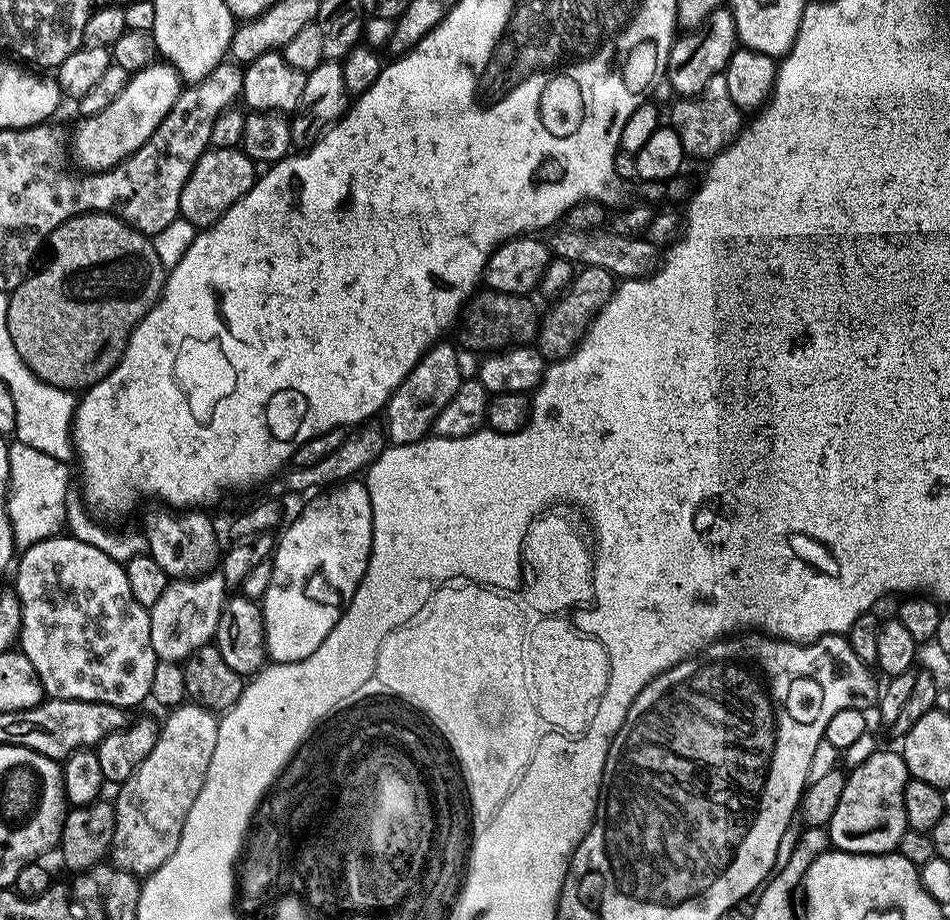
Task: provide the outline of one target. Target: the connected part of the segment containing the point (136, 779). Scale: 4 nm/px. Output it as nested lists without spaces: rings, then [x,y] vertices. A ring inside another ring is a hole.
[[[185,702],[173,708],[160,724],[158,742],[154,742],[154,750],[146,754],[142,766],[130,774],[124,783],[119,785],[120,792],[114,799],[116,821],[114,822],[114,838],[110,849],[110,860],[117,868],[129,872],[137,878],[147,878],[174,854],[178,842],[182,838],[182,826],[186,822],[186,814],[190,814],[190,806],[194,806],[194,798],[198,798],[198,790],[202,790],[202,782],[206,778],[206,770],[210,766],[210,758],[214,758],[214,742],[218,742],[218,720],[206,708],[195,702]]]

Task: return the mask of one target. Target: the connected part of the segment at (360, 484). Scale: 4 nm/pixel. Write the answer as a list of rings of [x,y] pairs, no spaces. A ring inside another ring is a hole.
[[[363,479],[346,480],[329,487],[323,494],[313,496],[316,497],[293,518],[292,525],[279,533],[274,555],[271,557],[270,586],[266,586],[262,607],[267,659],[277,664],[298,662],[314,654],[314,650],[322,646],[326,634],[334,630],[338,618],[344,613],[344,607],[354,594],[358,582],[362,582],[362,574],[366,574],[366,566],[372,553],[370,494]]]

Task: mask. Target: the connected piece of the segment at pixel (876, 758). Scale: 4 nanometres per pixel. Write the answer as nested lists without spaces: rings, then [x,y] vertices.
[[[899,751],[872,752],[852,773],[849,771],[834,818],[826,826],[831,847],[871,856],[897,851],[902,834],[909,831],[904,801],[909,779],[908,767]]]

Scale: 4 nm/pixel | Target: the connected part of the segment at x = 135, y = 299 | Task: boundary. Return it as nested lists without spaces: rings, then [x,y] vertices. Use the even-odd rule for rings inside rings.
[[[87,212],[84,216],[75,216],[66,222],[62,222],[62,226],[58,226],[58,230],[52,232],[50,248],[51,244],[52,261],[41,272],[33,271],[29,274],[8,296],[8,329],[10,330],[10,342],[14,342],[14,350],[18,350],[22,362],[26,362],[28,369],[39,380],[55,388],[63,388],[66,392],[75,393],[77,391],[76,388],[80,388],[79,390],[93,388],[99,380],[106,378],[106,374],[110,374],[110,370],[114,370],[114,366],[120,361],[122,354],[126,350],[128,339],[132,331],[136,328],[136,323],[160,299],[164,291],[166,270],[162,266],[162,262],[158,262],[158,254],[154,250],[154,246],[149,237],[145,236],[137,228],[131,228],[125,220],[120,220],[117,216],[106,212]]]

